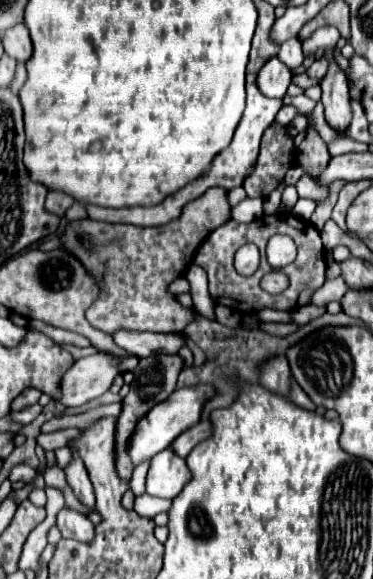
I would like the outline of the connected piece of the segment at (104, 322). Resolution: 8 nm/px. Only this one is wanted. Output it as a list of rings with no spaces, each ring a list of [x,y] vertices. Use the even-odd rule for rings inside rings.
[[[212,187],[200,199],[188,203],[180,219],[162,227],[114,225],[88,217],[70,221],[60,233],[62,249],[84,263],[84,269],[92,275],[100,289],[96,301],[86,311],[90,325],[106,333],[114,333],[118,329],[156,333],[184,331],[196,313],[194,309],[180,305],[168,291],[168,285],[186,273],[188,259],[192,263],[200,243],[228,219],[228,191]]]

